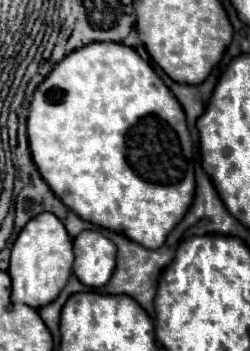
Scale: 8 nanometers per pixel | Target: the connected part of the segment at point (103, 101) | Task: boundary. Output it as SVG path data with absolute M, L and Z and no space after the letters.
M95 41L59 61L33 95L27 117L27 135L41 177L71 211L81 219L121 233L147 249L159 249L165 243L167 235L183 219L193 201L195 155L183 107L153 67L143 61L133 47L123 43Z

